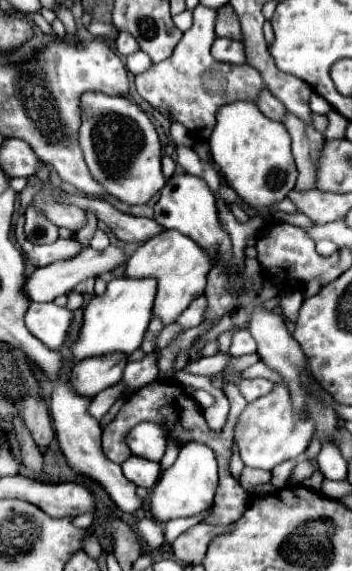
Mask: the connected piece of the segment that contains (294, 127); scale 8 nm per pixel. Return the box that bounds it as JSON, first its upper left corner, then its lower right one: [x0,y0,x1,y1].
[283,113,325,189]

